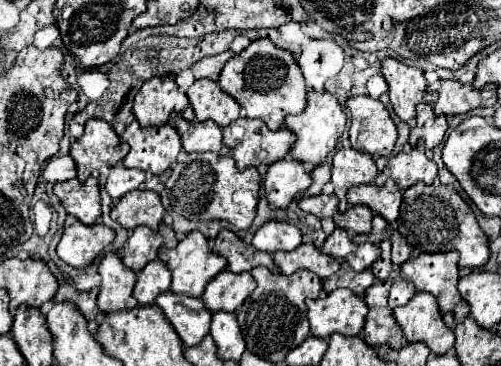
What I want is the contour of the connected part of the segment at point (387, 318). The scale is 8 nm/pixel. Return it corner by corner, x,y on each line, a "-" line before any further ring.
379,281
367,289
365,301
369,307
369,315
361,331
361,337
371,347
379,347
385,343
393,349
401,349
403,331
395,321
393,311
387,307
389,289
391,289
391,281

